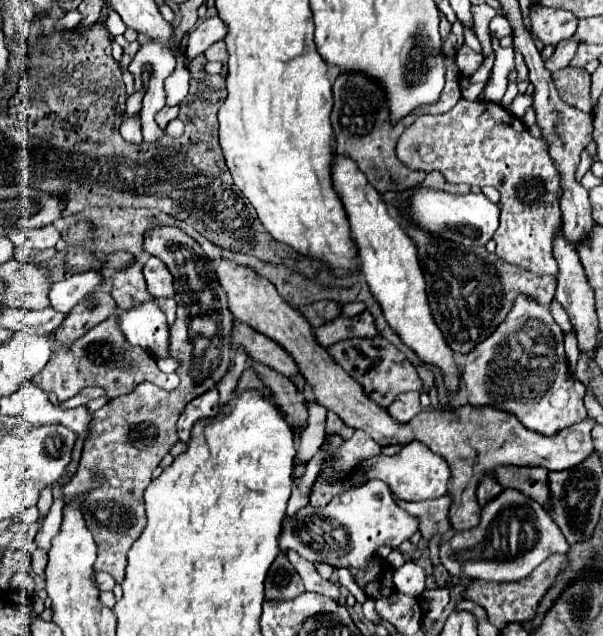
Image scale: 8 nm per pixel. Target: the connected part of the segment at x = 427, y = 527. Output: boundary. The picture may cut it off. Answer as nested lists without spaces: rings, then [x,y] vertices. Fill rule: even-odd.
[[[451,496],[435,498],[435,500],[423,500],[423,502],[399,502],[401,508],[405,508],[411,516],[419,518],[419,530],[423,540],[431,540],[433,536],[445,536],[453,530],[449,520],[449,508],[451,508]]]

